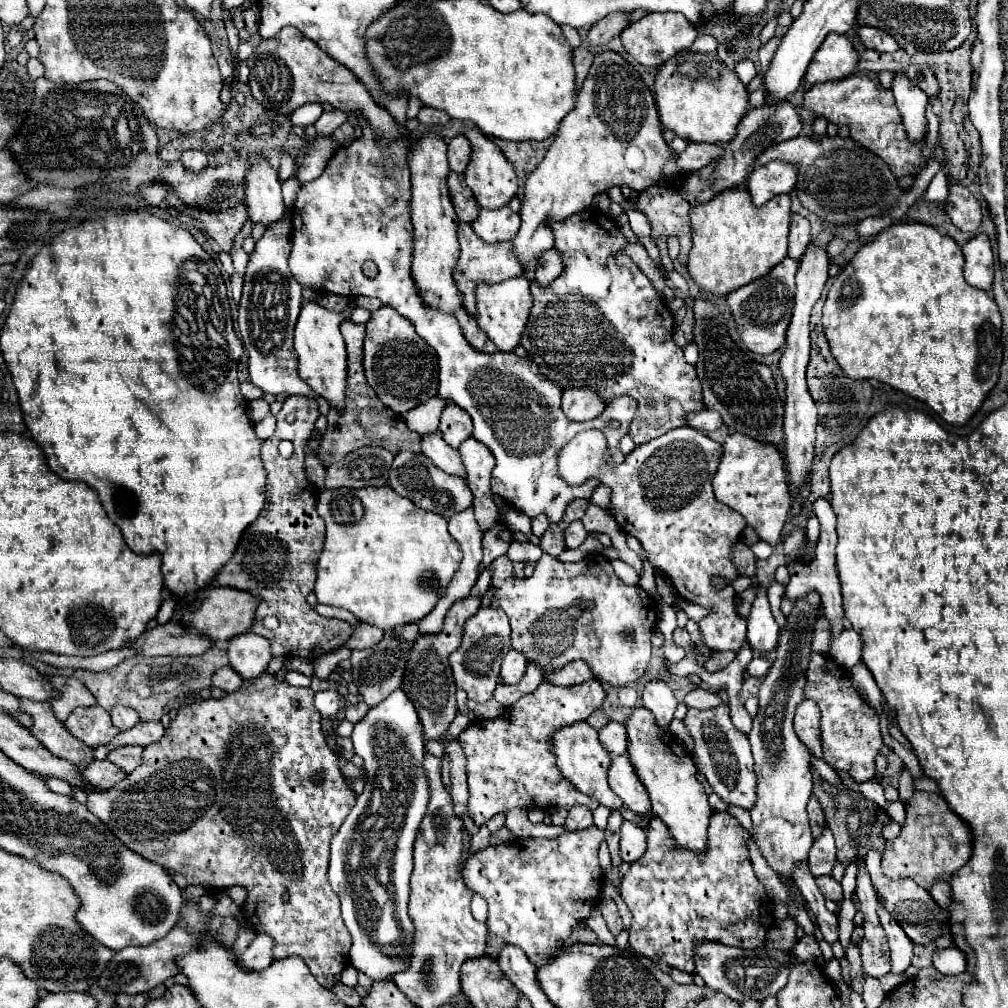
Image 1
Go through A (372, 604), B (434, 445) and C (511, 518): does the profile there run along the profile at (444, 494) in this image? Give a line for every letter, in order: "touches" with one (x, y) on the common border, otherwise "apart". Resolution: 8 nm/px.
A: touches (416, 503)
B: touches (440, 468)
C: apart

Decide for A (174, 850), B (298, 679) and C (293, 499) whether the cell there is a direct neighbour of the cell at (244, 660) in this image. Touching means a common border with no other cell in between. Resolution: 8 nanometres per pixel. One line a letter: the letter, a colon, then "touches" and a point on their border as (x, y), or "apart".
A: touches (254, 678)
B: apart
C: touches (266, 639)

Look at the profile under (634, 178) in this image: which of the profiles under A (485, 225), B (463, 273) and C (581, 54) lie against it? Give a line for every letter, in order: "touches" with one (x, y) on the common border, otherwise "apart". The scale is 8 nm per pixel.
A: touches (519, 226)
B: touches (514, 255)
C: touches (588, 71)

